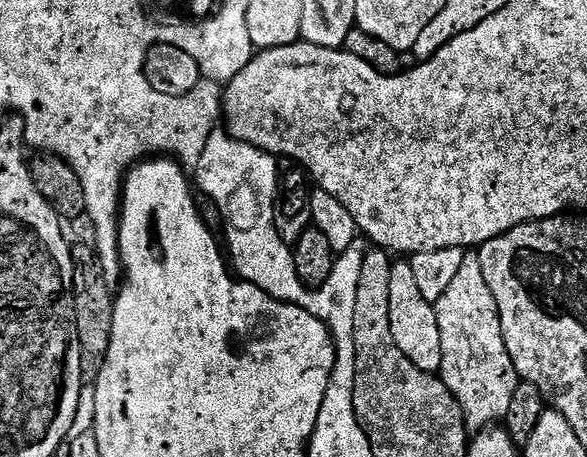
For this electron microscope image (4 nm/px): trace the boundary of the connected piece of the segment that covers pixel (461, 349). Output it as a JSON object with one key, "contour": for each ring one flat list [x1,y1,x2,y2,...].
{"contour":[[466,254,460,273,434,307,437,338,442,347,440,377,462,406,467,428,489,428,502,421,513,409,520,376,506,348,502,319,498,314,498,298,488,287,488,281,484,281,482,261,477,254]]}

